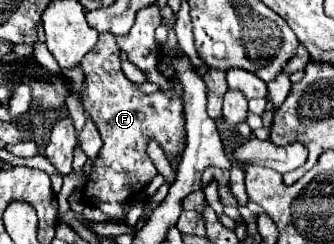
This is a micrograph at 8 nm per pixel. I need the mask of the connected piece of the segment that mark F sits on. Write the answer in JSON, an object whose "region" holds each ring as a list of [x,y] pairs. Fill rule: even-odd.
{"region":[[[100,33],[98,43],[84,57],[82,67],[86,75],[84,109],[94,119],[104,141],[88,175],[84,197],[110,219],[124,219],[122,203],[142,193],[156,175],[156,167],[146,155],[146,141],[158,141],[169,161],[176,153],[184,151],[184,107],[174,91],[142,93],[124,77],[120,69],[120,49],[112,33]]]}

